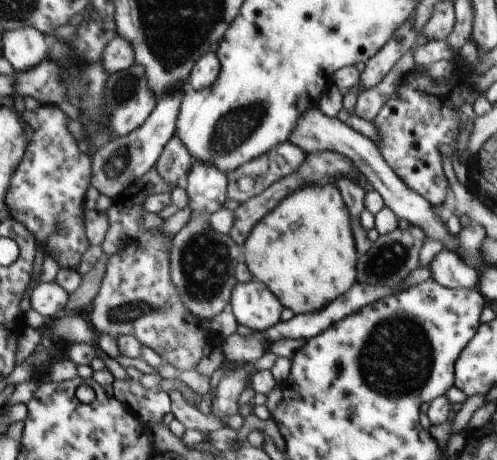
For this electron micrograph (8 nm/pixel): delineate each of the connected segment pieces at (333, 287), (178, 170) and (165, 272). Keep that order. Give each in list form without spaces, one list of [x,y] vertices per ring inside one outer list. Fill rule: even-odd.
[[[305,185],[300,189],[294,191],[291,195],[288,195],[285,199],[280,201],[277,207],[270,210],[261,220],[258,220],[253,228],[246,236],[244,243],[241,246],[241,259],[247,265],[249,272],[253,279],[259,282],[265,283],[270,291],[279,299],[285,308],[289,308],[294,315],[300,315],[303,313],[315,313],[316,310],[323,309],[325,305],[328,305],[331,301],[335,301],[337,297],[340,297],[343,293],[347,293],[352,288],[352,284],[355,283],[355,243],[352,235],[351,224],[349,224],[349,214],[345,210],[344,200],[341,200],[341,194],[339,188],[335,185]]]
[[[171,136],[165,143],[154,167],[167,184],[178,185],[186,178],[192,163],[192,156],[187,152],[182,142],[179,142],[175,136]]]
[[[158,228],[141,230],[123,249],[108,255],[105,272],[86,318],[99,334],[114,339],[124,335],[134,336],[142,345],[151,348],[161,358],[166,358],[171,366],[189,370],[201,358],[201,350],[205,346],[205,330],[191,324],[193,314],[185,308],[171,281],[171,238],[163,235]]]

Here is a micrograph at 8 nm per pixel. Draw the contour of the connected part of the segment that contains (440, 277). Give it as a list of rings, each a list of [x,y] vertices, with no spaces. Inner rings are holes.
[[[441,249],[428,263],[430,278],[450,289],[473,289],[480,271],[469,268],[453,251]]]

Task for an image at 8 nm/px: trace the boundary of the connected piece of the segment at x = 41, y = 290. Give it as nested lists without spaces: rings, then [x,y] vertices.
[[[55,281],[39,283],[29,295],[30,307],[47,321],[53,320],[55,312],[63,309],[67,301],[68,294]]]

